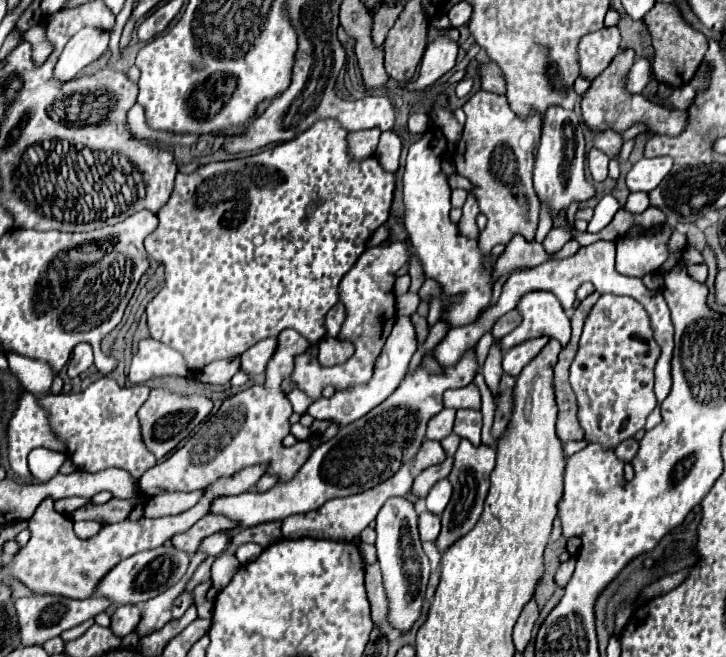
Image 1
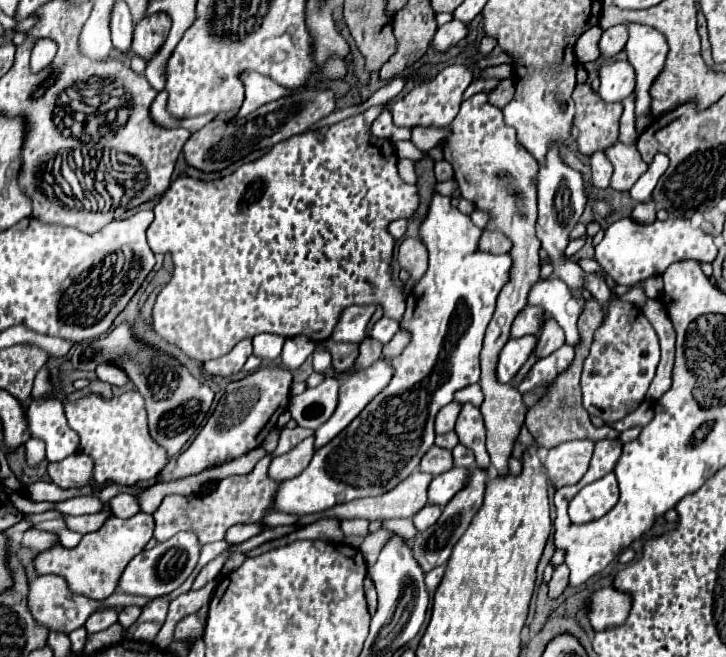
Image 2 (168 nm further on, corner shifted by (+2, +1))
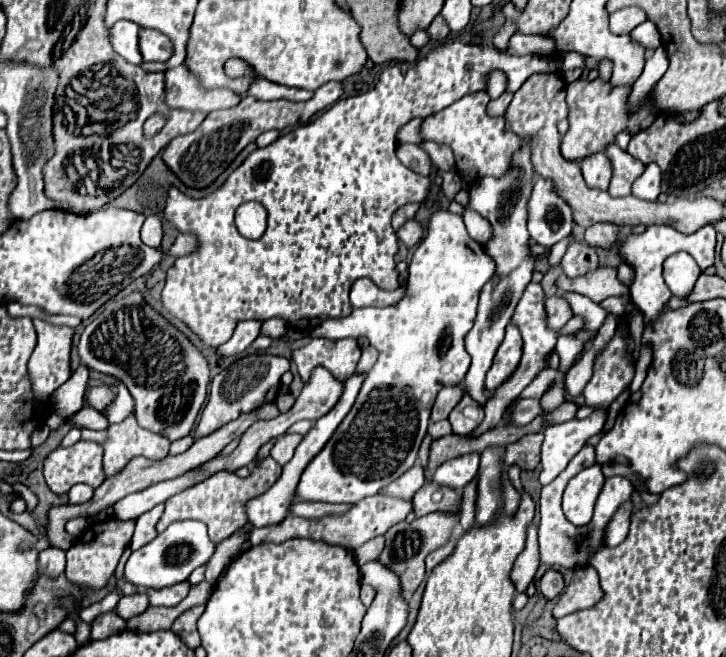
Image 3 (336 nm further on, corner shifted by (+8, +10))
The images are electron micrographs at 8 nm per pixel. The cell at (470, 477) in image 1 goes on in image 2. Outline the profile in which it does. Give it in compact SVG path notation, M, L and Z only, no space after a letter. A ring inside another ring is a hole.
M470 469L470 483L468 487L464 487L464 491L460 491L458 495L454 495L454 499L450 499L450 503L444 507L444 513L440 515L440 519L428 527L426 531L420 531L416 537L414 537L414 543L412 543L412 553L414 553L414 559L418 561L420 569L424 573L432 571L434 567L438 565L444 565L448 559L450 559L450 553L456 545L456 541L460 539L460 535L468 529L472 517L476 515L476 511L480 509L482 505L482 499L484 499L484 487L486 487L486 477L488 473L482 471L482 469Z

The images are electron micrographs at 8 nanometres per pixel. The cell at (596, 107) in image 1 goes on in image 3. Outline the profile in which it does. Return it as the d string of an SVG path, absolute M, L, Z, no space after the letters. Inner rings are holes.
M600 78L588 82L588 80L574 80L566 86L566 102L568 102L568 122L570 122L570 130L566 132L566 136L562 138L562 154L568 160L582 160L594 152L604 150L606 144L614 142L614 136L620 130L630 130L630 134L636 134L638 130L650 126L650 122L656 119L658 109L652 104L652 90L642 106L636 112L628 112L626 110L626 96L628 96L628 88L612 88L608 82L602 82Z

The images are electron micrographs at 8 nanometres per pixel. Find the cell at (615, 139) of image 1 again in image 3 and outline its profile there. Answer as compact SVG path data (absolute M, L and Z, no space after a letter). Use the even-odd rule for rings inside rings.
M616 142L614 144L608 144L606 150L604 150L604 154L610 158L612 170L614 170L614 176L610 180L608 192L612 196L628 196L632 182L644 172L644 164L640 160L632 158Z

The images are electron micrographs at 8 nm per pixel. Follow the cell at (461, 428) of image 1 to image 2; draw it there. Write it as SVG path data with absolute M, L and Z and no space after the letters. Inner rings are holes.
M472 403L462 405L460 417L456 421L456 435L462 445L466 445L474 451L477 467L488 469L491 462L488 451L484 447L486 427L484 427L484 419L482 419L480 409L474 407Z

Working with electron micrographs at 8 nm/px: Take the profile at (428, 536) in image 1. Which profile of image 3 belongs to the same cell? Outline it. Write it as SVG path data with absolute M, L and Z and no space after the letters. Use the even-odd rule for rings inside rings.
M432 482L426 484L422 490L418 490L418 494L412 498L412 506L416 516L426 516L436 510L452 510L460 506L460 500L462 500L460 492Z

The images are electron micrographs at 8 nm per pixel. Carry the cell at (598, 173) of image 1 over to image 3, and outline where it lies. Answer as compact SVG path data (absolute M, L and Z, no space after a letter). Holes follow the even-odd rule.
M596 152L588 158L584 158L580 162L580 166L582 166L584 180L590 188L600 188L600 190L608 188L610 178L612 178L612 166L610 166L610 160L606 158L604 152Z

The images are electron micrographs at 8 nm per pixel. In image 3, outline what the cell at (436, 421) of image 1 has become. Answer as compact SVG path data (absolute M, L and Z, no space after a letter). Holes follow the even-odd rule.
M450 386L450 388L444 388L440 390L434 406L432 406L432 422L438 422L438 420L444 420L450 416L452 408L460 402L460 398L464 396L462 388L460 386Z

